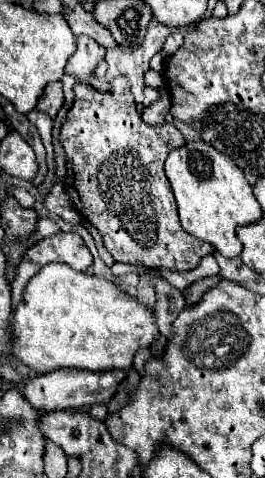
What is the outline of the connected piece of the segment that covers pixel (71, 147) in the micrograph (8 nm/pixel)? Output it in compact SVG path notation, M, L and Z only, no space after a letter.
M117 76L109 82L107 92L99 92L89 84L75 84L75 104L69 110L67 122L61 126L61 144L67 156L65 188L75 206L75 210L89 220L103 236L103 246L107 252L123 264L143 264L147 268L167 268L167 270L193 270L199 260L213 254L213 246L195 240L187 234L177 216L175 196L169 188L169 180L163 172L163 162L171 150L185 144L183 134L173 124L145 124L137 112L137 102L131 94L129 80Z

